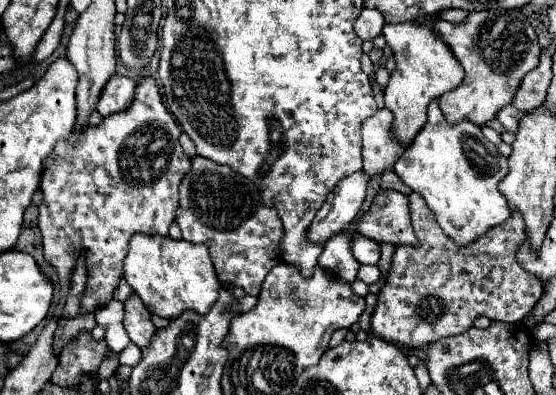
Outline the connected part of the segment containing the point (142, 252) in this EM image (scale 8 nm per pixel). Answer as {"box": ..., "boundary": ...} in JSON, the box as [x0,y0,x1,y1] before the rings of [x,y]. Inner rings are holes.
{"box":[124,236,220,318],"boundary":[[[132,236],[124,260],[124,276],[148,310],[162,318],[180,316],[188,308],[206,314],[218,300],[220,282],[214,276],[214,264],[204,244],[190,244],[170,236]]]}

